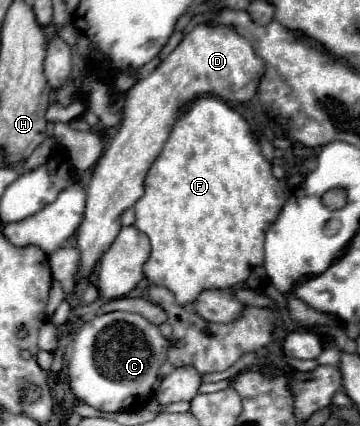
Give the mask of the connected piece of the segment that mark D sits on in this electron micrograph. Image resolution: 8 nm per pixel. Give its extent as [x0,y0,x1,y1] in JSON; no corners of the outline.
[76,25,264,283]

